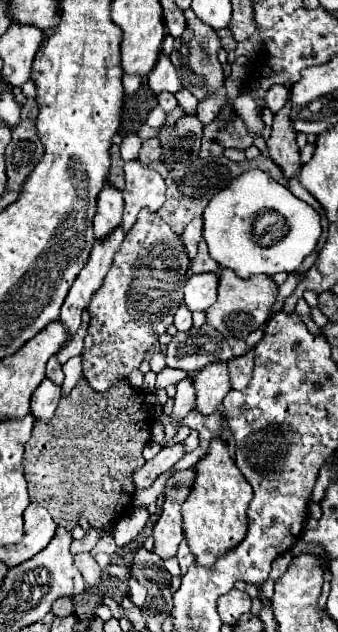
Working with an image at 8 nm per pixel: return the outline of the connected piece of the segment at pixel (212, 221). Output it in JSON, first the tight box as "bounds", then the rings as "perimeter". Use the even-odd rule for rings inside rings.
{"bounds":[202,168,322,278],"perimeter":[[[260,168],[236,176],[208,202],[202,218],[204,240],[210,256],[220,264],[220,268],[230,268],[240,278],[252,278],[258,274],[274,276],[278,272],[298,270],[322,236],[320,214]],[[266,210],[276,212],[280,218],[264,232],[256,232],[256,218]]]}

